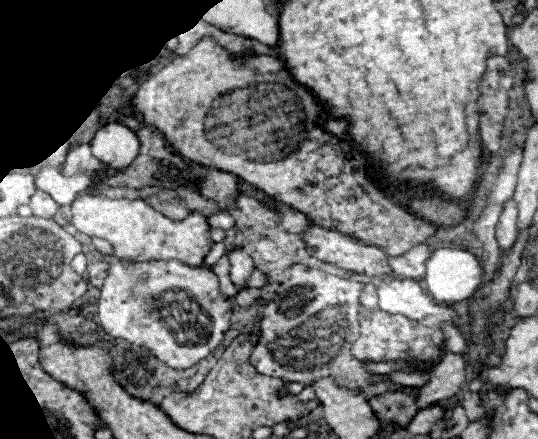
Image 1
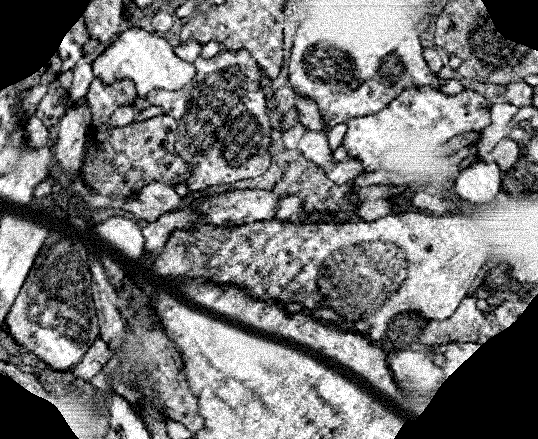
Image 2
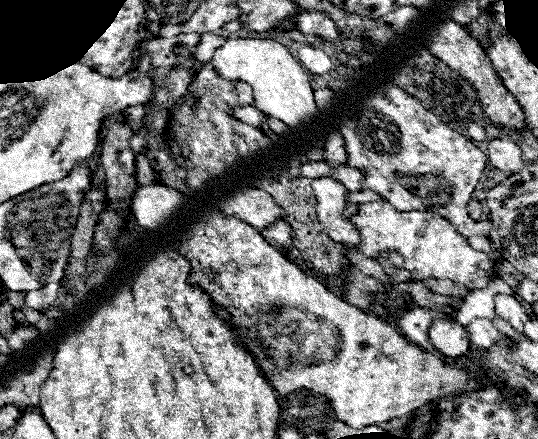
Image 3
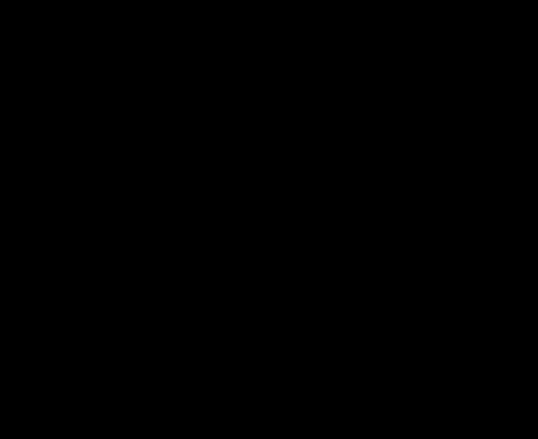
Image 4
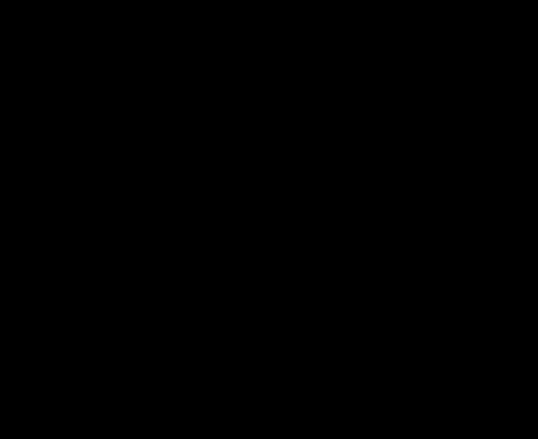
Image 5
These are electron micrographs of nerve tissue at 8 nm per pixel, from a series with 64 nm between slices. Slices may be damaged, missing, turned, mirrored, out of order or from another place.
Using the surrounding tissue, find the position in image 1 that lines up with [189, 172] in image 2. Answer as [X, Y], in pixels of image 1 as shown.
[354, 300]

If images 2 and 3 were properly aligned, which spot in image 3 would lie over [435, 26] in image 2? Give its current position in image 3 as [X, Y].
[497, 185]

